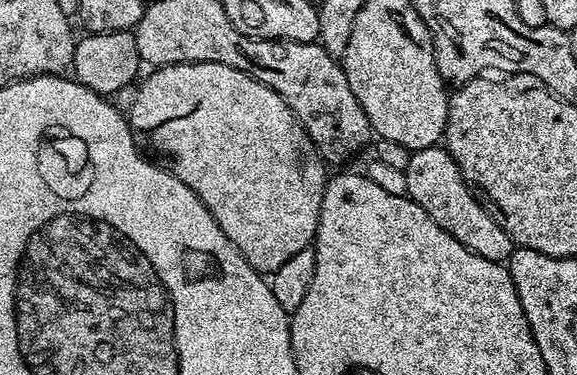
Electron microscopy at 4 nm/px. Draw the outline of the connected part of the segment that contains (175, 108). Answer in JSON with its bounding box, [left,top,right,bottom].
[129,62,329,274]

